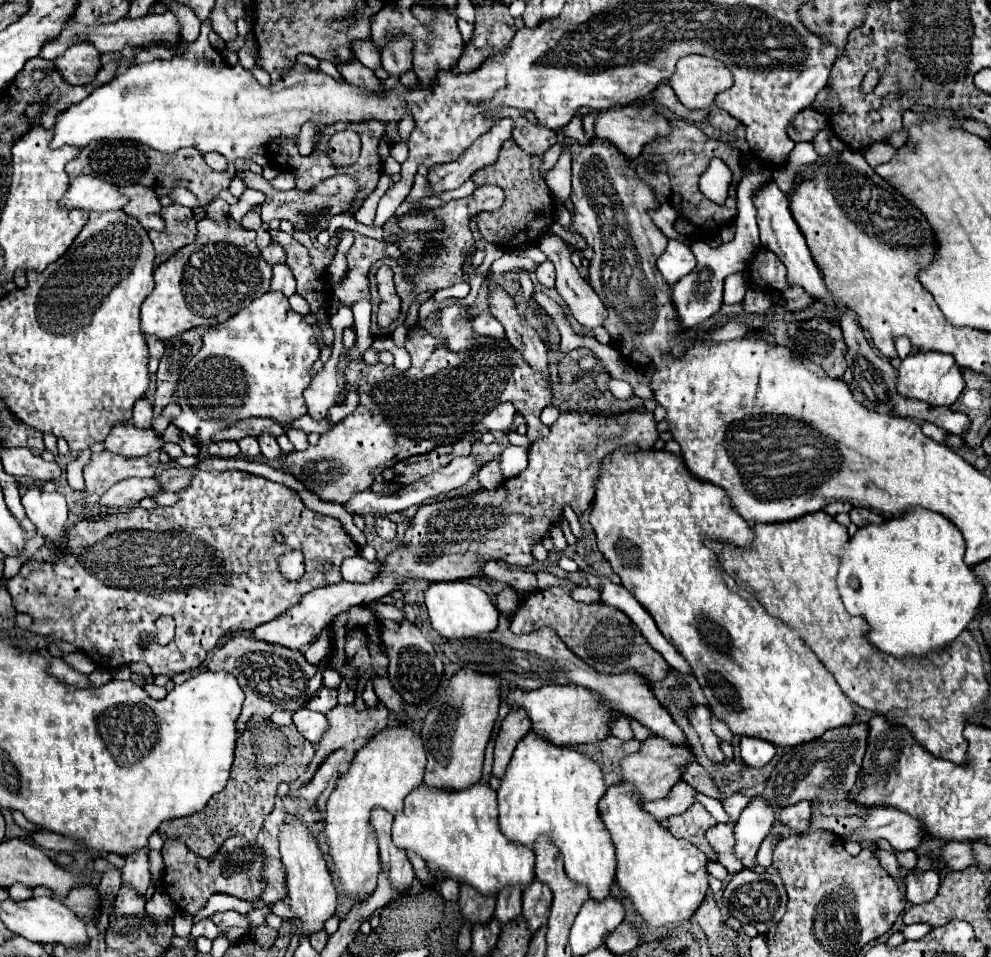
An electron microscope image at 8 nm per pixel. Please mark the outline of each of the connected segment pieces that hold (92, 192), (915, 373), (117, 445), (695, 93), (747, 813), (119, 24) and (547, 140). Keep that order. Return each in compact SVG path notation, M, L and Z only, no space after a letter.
M77 176L71 180L65 196L59 200L59 208L65 210L89 210L89 212L109 212L121 210L127 204L127 196L119 194L111 182L99 180L95 176Z
M913 352L901 362L897 372L897 392L905 398L927 402L929 406L951 406L965 388L961 368L957 368L953 356L941 352Z
M131 422L127 424L117 424L113 432L103 440L105 450L125 456L125 458L137 458L145 456L153 450L159 450L163 446L163 440L149 428L149 430L139 430Z
M699 54L683 56L669 78L669 86L677 94L679 102L691 110L709 108L715 94L727 90L729 84L733 84L733 76L725 64Z
M761 796L751 800L747 808L741 812L733 828L733 836L735 836L733 854L737 860L743 862L743 866L757 868L755 854L775 820L777 820L775 808L771 808Z
M165 12L165 14L147 14L143 18L137 18L137 20L127 20L127 18L121 18L117 22L111 22L111 24L99 24L99 26L83 26L83 24L77 24L77 22L71 22L67 24L61 34L53 40L49 40L47 44L43 44L41 52L39 52L39 58L45 58L45 60L55 60L57 56L61 56L69 46L73 46L75 42L89 42L93 44L99 52L121 52L125 44L133 44L135 48L143 48L147 42L151 40L157 40L157 42L165 42L169 48L177 48L179 44L179 28L177 28L177 20L173 16L173 12Z
M508 107L503 108L499 113L485 111L487 118L510 117L515 120L515 130L513 130L513 140L529 154L543 154L555 144L555 132L541 126L541 124L531 124L525 120L525 116L518 109Z

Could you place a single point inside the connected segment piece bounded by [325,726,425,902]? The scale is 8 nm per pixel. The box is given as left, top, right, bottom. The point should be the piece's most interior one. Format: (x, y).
(383, 772)

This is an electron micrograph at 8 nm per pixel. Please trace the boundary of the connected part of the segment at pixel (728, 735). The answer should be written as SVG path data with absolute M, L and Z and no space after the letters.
M713 716L713 732L715 732L721 740L725 740L725 742L729 742L729 744L733 744L733 740L735 740L733 732L731 732L721 720L717 720L715 716Z

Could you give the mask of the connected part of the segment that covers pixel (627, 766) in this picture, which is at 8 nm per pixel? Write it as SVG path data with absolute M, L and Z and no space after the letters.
M649 736L647 740L641 742L639 752L621 758L619 772L621 772L621 780L629 782L635 788L639 802L647 802L647 800L665 798L669 794L669 790L681 780L681 768L685 764L689 764L691 760L693 760L693 756L687 748L673 746L659 736Z

